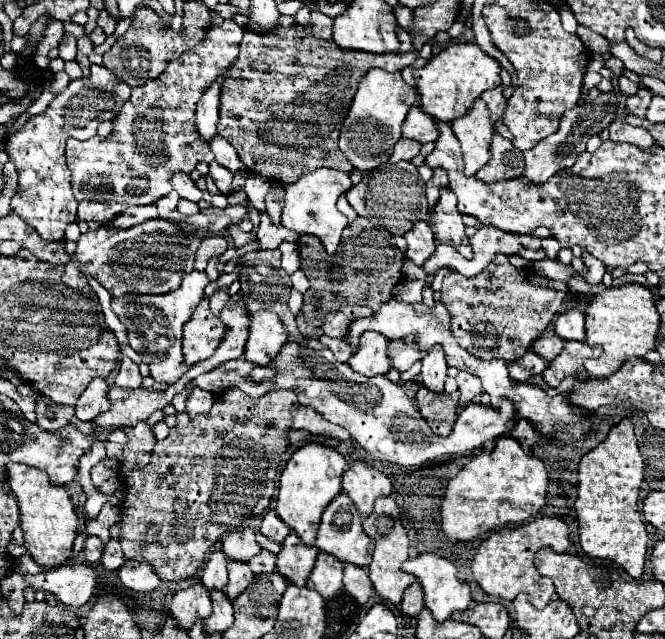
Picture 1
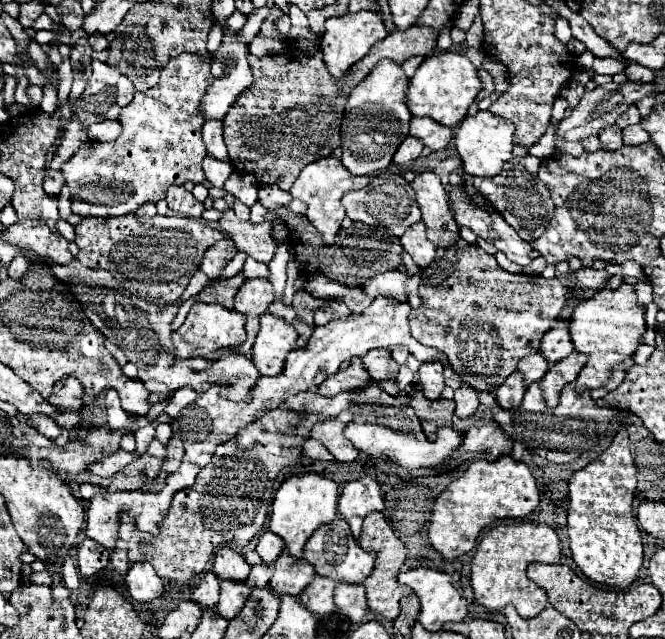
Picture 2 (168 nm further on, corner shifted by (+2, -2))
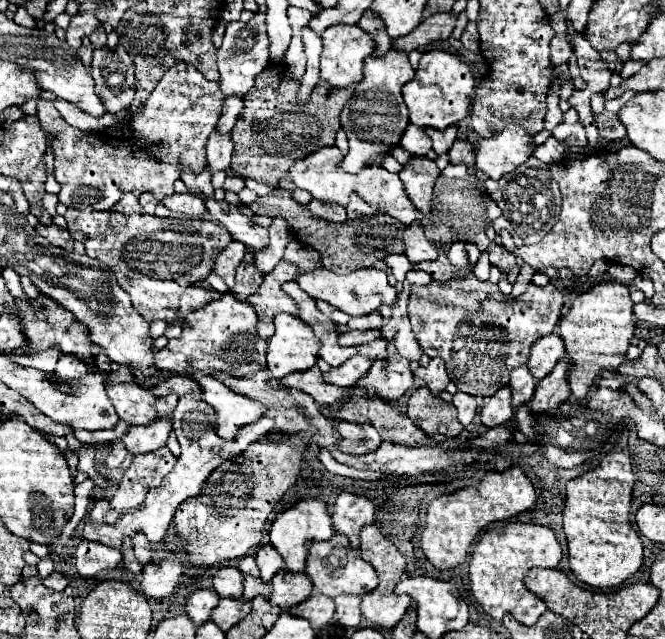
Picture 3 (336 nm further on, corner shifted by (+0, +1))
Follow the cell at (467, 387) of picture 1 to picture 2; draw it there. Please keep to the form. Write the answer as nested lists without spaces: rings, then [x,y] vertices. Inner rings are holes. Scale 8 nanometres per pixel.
[[[459,387],[455,391],[455,403],[457,403],[457,409],[455,409],[455,415],[459,419],[465,419],[465,417],[471,417],[477,413],[479,409],[479,399],[477,399],[477,391],[469,389],[469,387]]]

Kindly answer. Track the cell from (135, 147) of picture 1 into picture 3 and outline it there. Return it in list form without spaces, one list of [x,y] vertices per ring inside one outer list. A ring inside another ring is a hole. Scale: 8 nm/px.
[[[177,62],[171,66],[151,96],[143,100],[143,106],[139,112],[131,114],[131,126],[139,132],[139,136],[125,136],[125,138],[115,138],[115,136],[103,136],[101,132],[81,132],[67,122],[63,122],[61,114],[55,110],[55,106],[47,100],[37,102],[37,118],[39,124],[41,120],[49,120],[45,124],[45,132],[51,132],[57,136],[57,142],[53,144],[55,152],[55,178],[59,184],[63,184],[59,192],[59,202],[69,206],[69,208],[79,208],[79,210],[109,210],[115,206],[123,194],[131,192],[135,196],[143,192],[151,192],[157,200],[163,200],[165,196],[171,196],[175,180],[181,178],[183,168],[191,168],[195,174],[201,174],[207,166],[205,162],[205,142],[209,134],[215,130],[215,124],[219,120],[219,110],[223,106],[223,94],[219,94],[217,82],[207,80],[193,64],[187,62]]]

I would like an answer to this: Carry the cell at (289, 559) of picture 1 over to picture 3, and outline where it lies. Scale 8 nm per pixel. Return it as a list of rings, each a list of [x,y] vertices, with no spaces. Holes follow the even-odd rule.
[[[279,570],[273,576],[271,584],[273,584],[273,594],[271,594],[269,602],[279,608],[291,608],[291,606],[303,602],[313,592],[313,584],[305,572]]]

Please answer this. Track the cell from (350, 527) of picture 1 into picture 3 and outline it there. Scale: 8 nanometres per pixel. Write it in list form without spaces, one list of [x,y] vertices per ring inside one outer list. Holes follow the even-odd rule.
[[[335,532],[331,540],[311,544],[305,574],[311,578],[315,590],[331,598],[339,594],[365,594],[377,586],[375,568],[369,562],[365,562],[357,550],[351,550],[349,540],[341,532]]]

